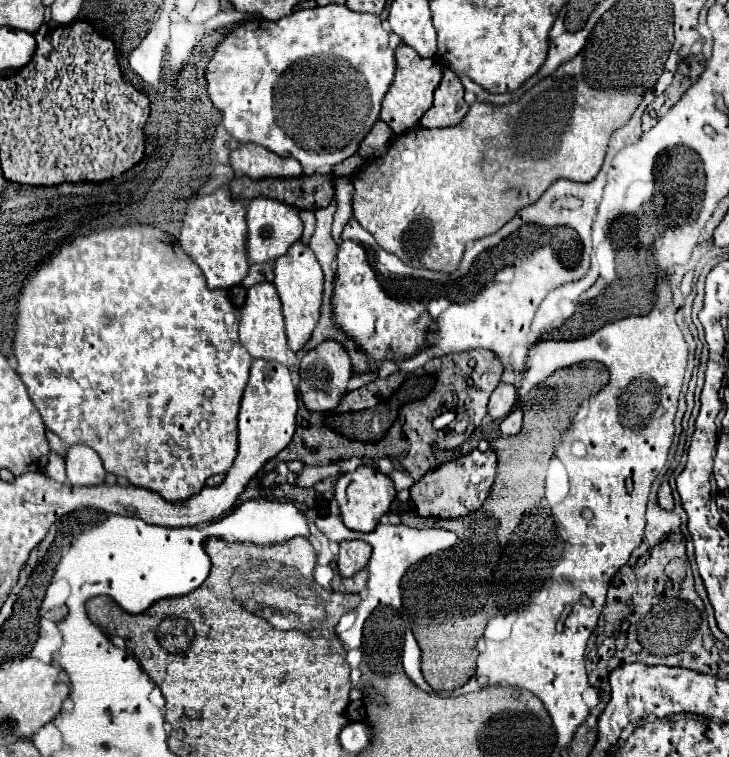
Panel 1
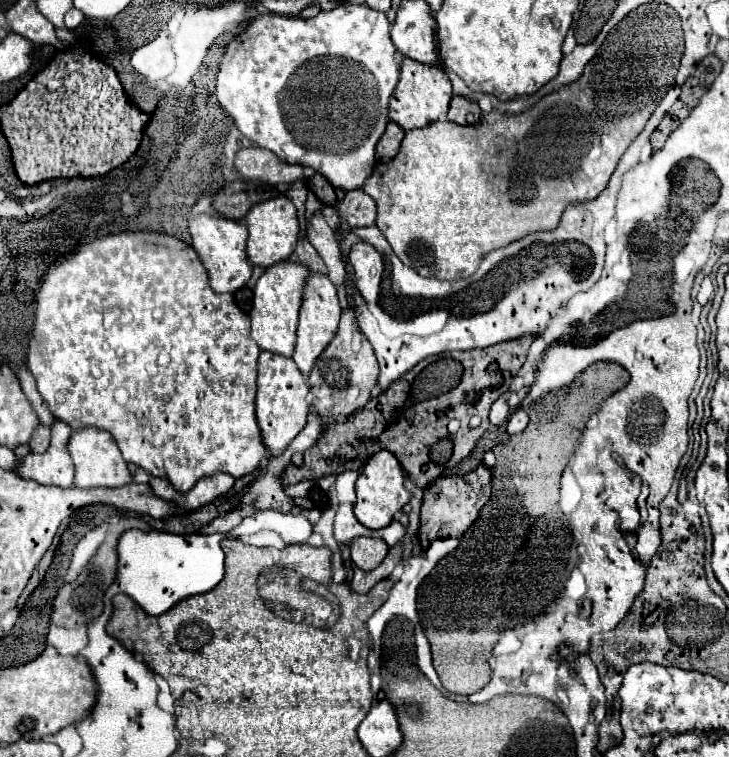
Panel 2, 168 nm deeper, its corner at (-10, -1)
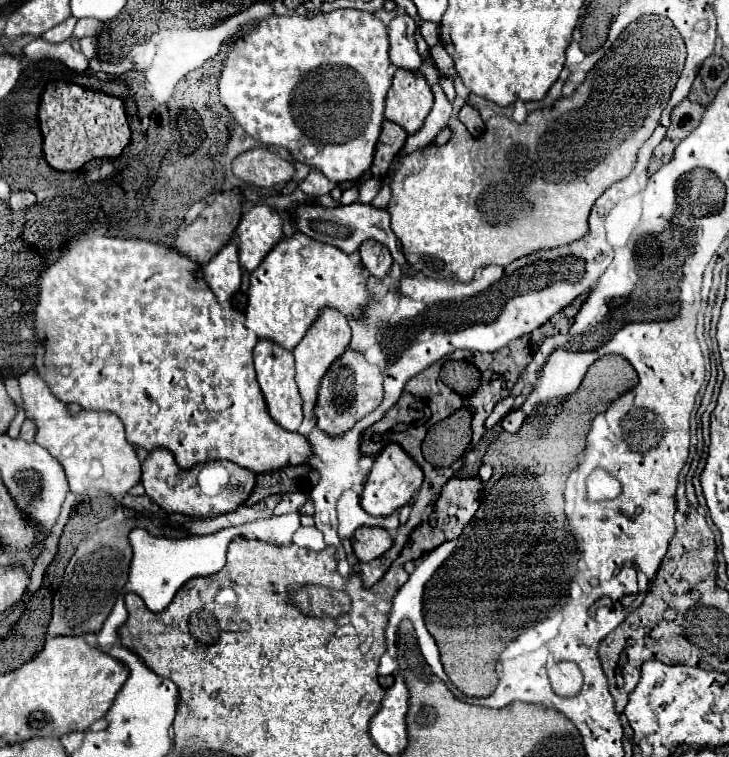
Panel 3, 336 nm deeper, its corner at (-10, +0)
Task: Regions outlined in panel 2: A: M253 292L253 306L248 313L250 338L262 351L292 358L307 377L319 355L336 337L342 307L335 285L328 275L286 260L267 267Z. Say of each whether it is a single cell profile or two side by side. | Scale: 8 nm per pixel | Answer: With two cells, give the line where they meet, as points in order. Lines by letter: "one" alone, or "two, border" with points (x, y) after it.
A: two, border (310, 271), (302, 284), (292, 357)

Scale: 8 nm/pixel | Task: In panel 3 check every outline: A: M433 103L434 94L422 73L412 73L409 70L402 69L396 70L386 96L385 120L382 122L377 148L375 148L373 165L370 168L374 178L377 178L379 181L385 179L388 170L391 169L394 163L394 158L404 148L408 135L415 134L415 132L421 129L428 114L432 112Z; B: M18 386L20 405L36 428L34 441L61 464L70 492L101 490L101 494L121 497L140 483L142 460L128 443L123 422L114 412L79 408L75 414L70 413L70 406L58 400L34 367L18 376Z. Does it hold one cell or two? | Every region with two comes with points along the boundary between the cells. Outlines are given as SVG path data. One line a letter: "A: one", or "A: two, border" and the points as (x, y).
A: two, border (385, 119), (394, 121), (407, 135)
B: one

